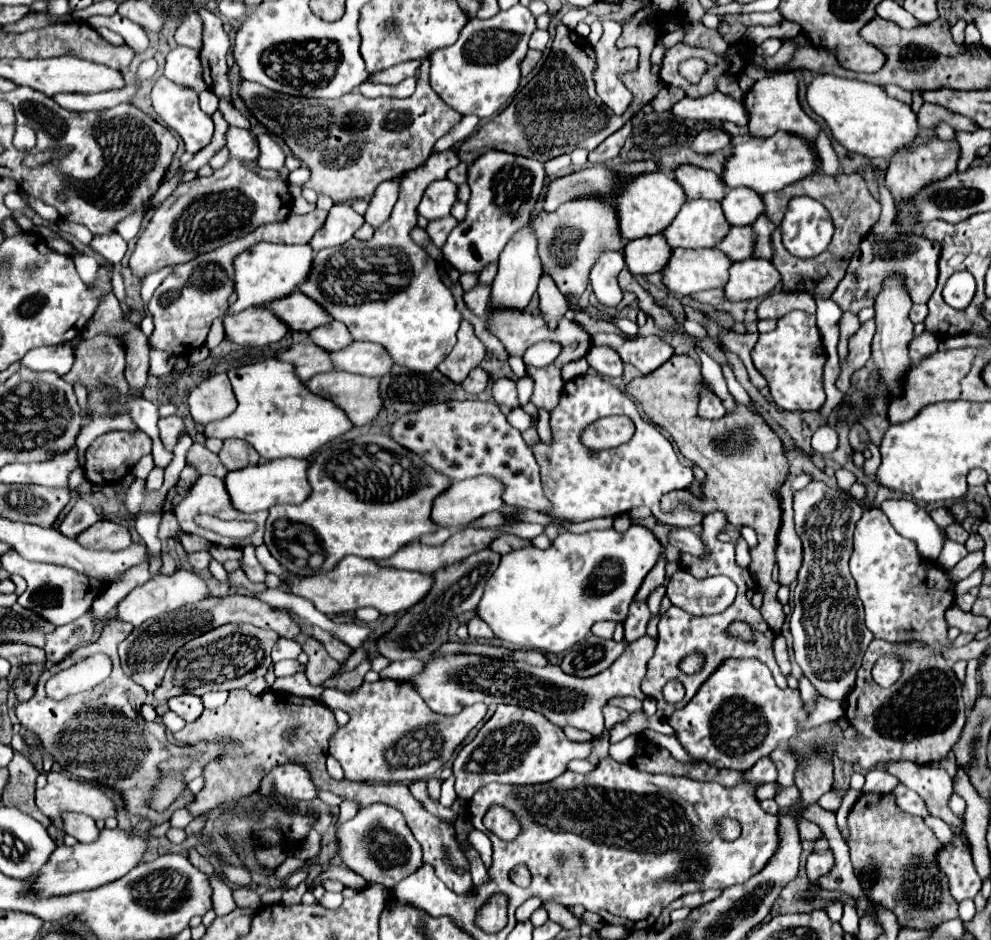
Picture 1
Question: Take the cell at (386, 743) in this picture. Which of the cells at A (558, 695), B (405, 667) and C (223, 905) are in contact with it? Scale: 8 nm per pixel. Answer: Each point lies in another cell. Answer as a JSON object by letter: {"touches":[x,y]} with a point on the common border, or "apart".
{"A":{"touches":[439,713]},"B":{"touches":[394,679]},"C":"apart"}

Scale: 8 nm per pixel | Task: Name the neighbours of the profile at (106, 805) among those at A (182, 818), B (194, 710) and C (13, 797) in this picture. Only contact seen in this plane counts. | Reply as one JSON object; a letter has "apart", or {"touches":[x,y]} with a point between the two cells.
{"A":"apart","B":"apart","C":{"touches":[39,808]}}

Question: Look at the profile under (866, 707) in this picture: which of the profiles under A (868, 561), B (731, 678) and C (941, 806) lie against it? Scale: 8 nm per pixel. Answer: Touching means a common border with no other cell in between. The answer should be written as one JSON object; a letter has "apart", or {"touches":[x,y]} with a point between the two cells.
{"A":{"touches":[909,641]},"B":{"touches":[844,708]},"C":{"touches":[912,761]}}

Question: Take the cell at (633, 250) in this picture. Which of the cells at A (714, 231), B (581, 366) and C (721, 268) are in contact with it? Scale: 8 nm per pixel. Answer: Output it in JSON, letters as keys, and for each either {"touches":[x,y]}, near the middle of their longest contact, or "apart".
{"A":{"touches":[667,241]},"B":"apart","C":{"touches":[668,260]}}

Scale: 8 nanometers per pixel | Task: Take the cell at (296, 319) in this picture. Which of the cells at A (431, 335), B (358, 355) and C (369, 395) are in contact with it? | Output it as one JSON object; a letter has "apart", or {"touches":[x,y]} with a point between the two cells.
{"A":{"touches":[318,303]},"B":"apart","C":"apart"}

